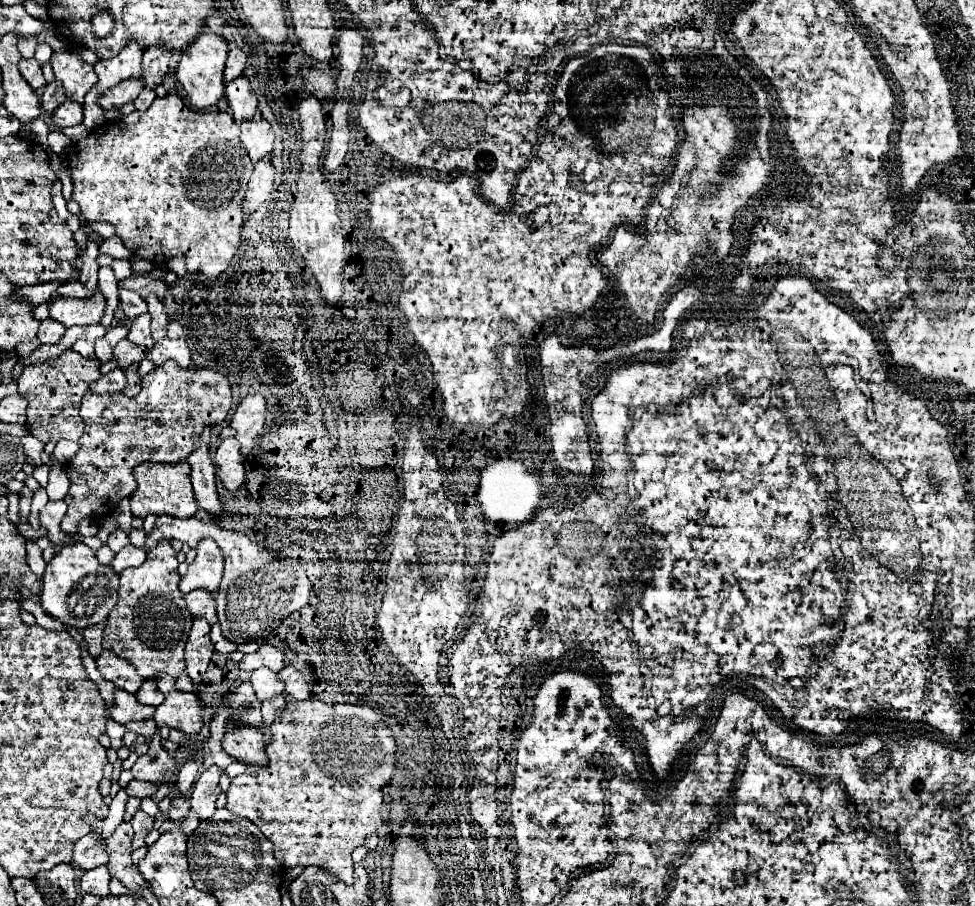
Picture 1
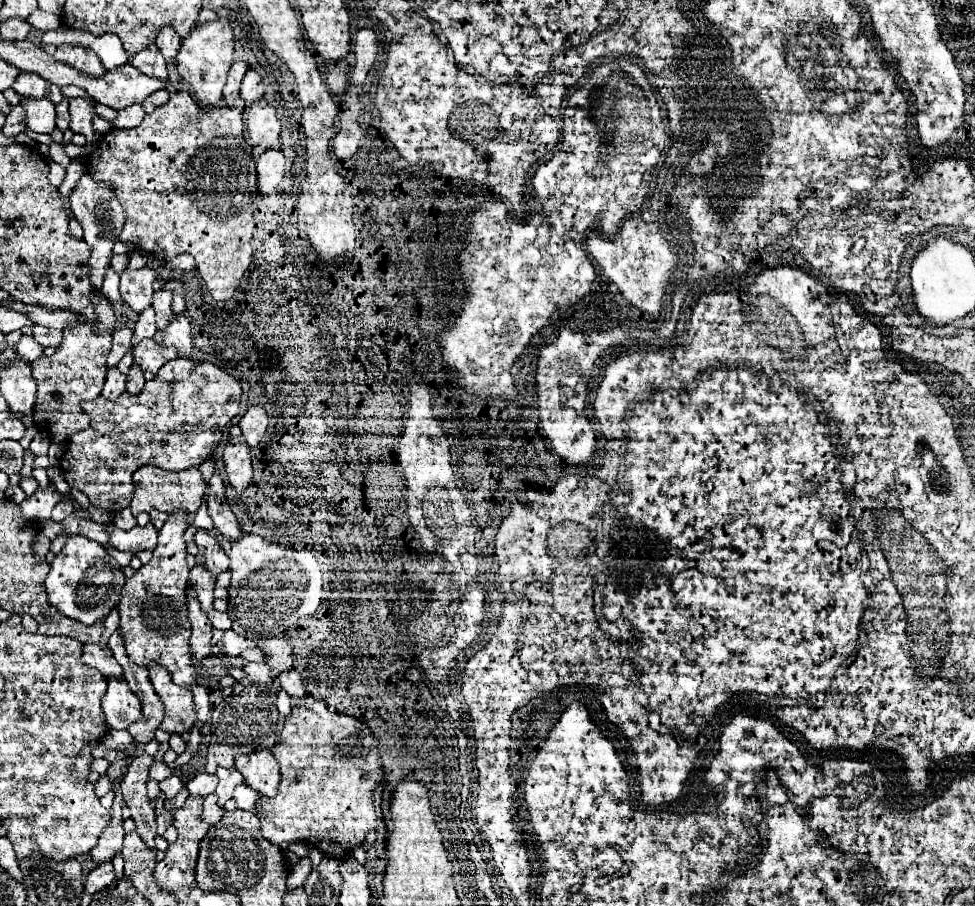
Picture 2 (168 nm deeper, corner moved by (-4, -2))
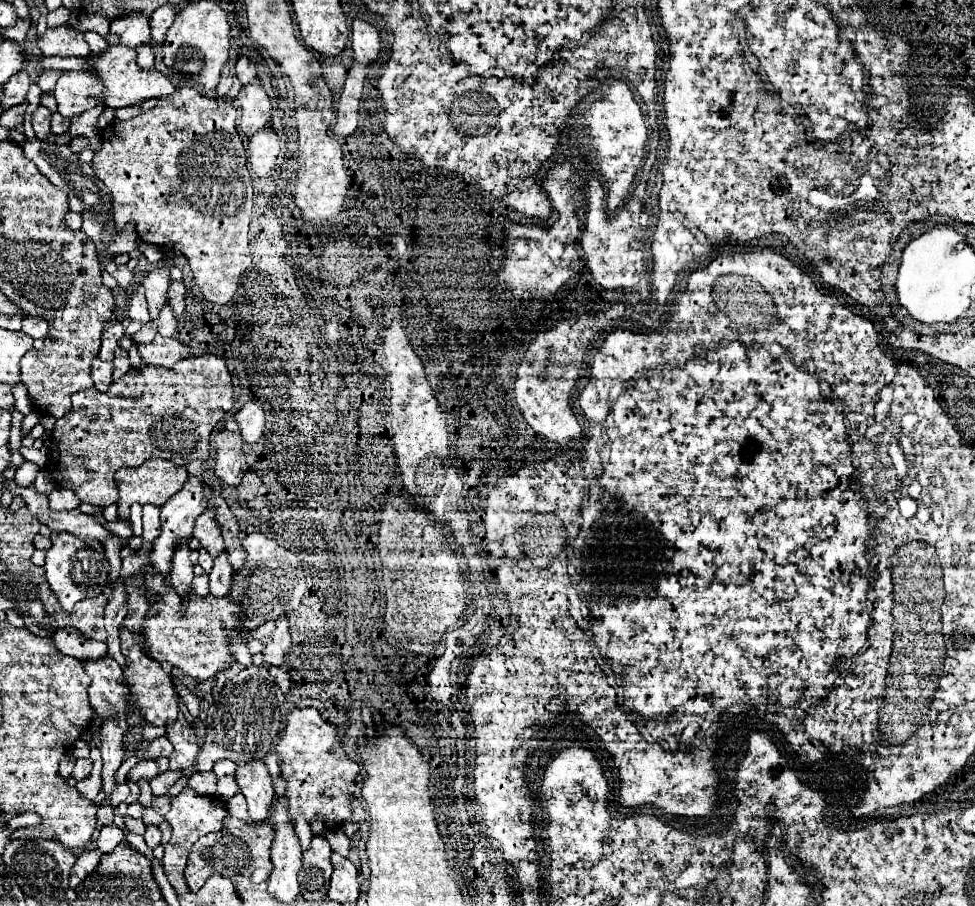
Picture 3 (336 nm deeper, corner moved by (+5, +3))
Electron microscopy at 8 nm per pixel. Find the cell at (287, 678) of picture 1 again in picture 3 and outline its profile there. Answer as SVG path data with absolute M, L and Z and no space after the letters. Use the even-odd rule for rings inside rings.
M269 667L269 673L271 673L275 685L277 685L281 691L289 691L291 679L289 679L289 673L287 673L287 671L283 671L281 667Z

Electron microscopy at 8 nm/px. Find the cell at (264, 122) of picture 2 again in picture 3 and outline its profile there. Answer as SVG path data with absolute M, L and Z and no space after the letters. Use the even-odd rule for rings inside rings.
M251 83L241 87L239 95L237 95L239 103L241 103L241 123L239 129L245 137L251 137L253 133L257 133L261 127L265 127L271 119L271 101L265 93L265 89L261 87L261 83Z

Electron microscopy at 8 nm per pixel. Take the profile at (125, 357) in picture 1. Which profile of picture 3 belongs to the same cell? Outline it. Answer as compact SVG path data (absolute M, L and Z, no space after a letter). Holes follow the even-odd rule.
M157 335L151 343L139 345L139 353L141 353L141 359L149 365L173 367L177 361L187 359L191 355L191 349L179 343L175 337Z

